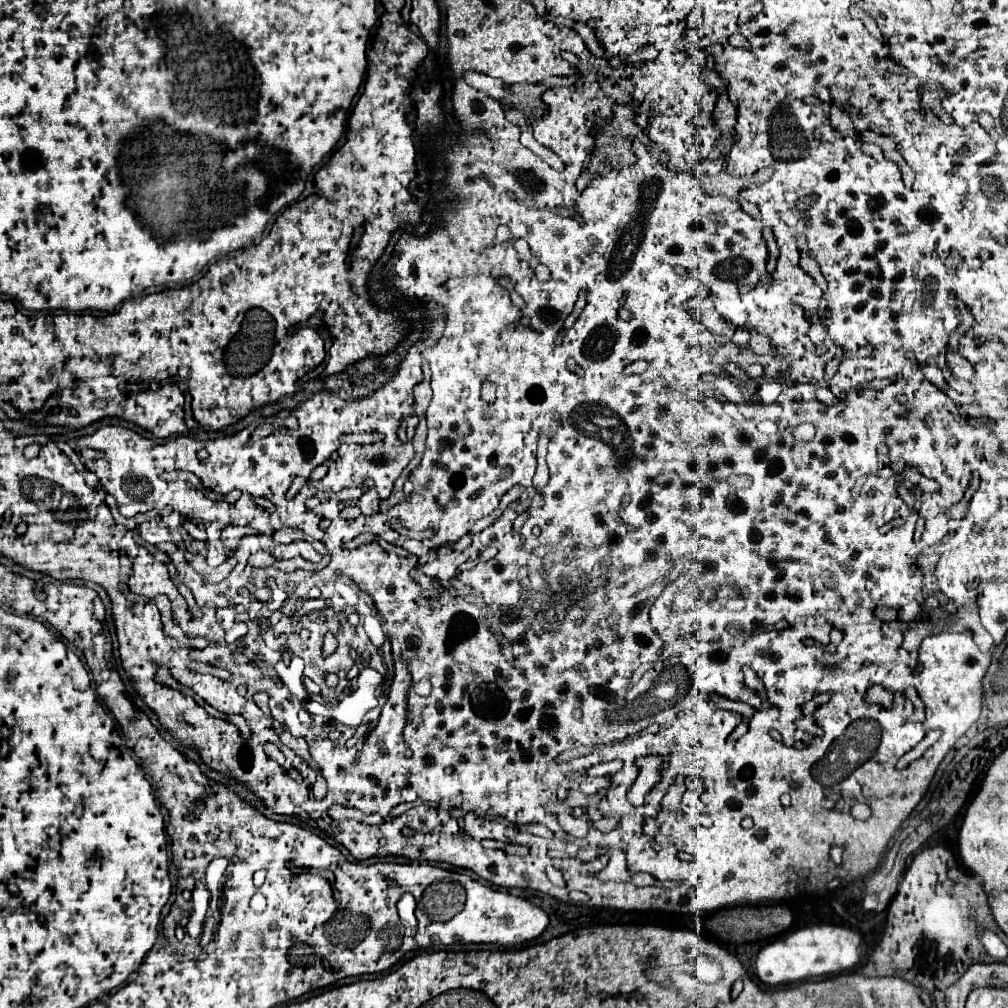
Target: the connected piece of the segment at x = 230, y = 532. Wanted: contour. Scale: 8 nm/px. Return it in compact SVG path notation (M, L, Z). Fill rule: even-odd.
M228 525L221 531L221 540L228 549L234 549L237 548L240 538L255 533L255 530L250 526Z

